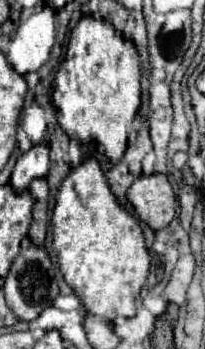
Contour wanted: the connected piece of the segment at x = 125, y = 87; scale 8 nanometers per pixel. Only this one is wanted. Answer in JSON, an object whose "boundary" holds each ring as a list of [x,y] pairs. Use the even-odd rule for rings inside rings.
{"boundary":[[[84,16],[70,32],[66,58],[60,64],[54,86],[52,104],[56,108],[58,124],[70,140],[80,144],[94,144],[112,164],[116,164],[128,140],[134,116],[140,108],[140,56],[132,42],[124,42],[108,22]]]}

